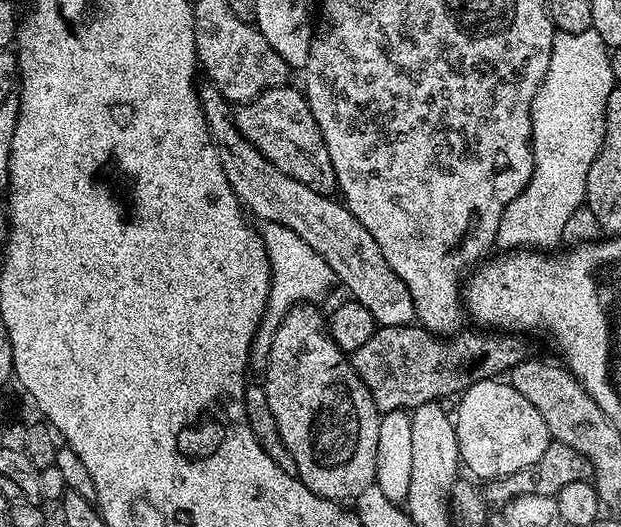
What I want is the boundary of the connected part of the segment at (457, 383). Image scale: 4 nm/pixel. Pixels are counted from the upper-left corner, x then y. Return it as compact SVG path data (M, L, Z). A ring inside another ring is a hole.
M416 323L381 325L358 351L351 353L350 360L381 414L395 409L411 411L431 401L443 402L443 397L455 398L474 383L499 378L525 360L519 336L471 328L457 332L447 341Z

